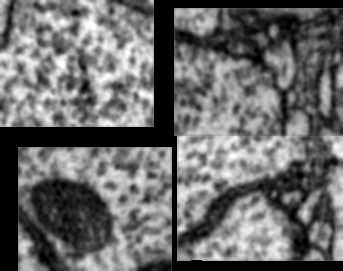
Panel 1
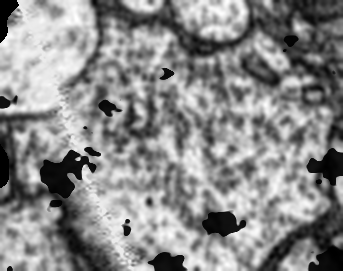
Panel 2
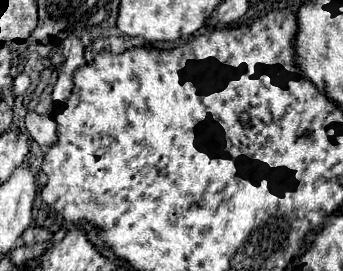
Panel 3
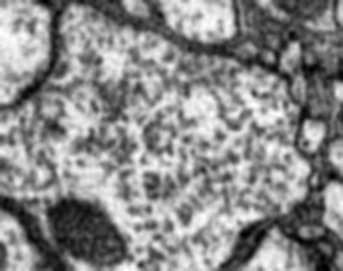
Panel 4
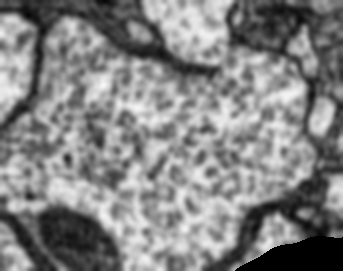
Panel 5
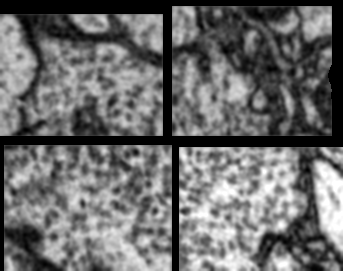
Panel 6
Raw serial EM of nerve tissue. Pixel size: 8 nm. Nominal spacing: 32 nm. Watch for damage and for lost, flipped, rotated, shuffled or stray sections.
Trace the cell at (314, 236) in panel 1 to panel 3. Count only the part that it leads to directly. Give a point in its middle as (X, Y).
(5, 267)

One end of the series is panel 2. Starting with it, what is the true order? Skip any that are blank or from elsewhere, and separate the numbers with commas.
2, 6, 3, 4, 5, 1

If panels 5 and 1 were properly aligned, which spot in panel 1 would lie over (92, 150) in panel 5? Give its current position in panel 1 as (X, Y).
(72, 94)

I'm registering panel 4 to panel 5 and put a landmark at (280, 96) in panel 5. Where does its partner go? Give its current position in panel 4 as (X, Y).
(266, 116)

